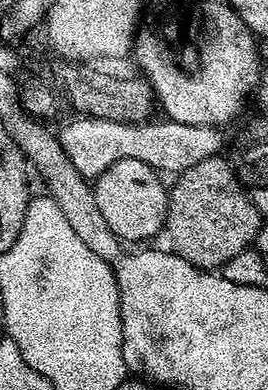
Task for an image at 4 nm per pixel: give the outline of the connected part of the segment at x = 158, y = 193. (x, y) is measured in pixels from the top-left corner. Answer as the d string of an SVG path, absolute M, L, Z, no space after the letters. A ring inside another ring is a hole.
M123 159L114 161L106 173L102 173L94 181L94 198L98 205L98 210L102 212L102 217L106 220L108 228L115 233L117 239L125 244L140 245L143 239L152 239L156 234L165 230L168 221L168 197L169 188L164 187L161 172L155 171L150 165L146 165L137 159Z

